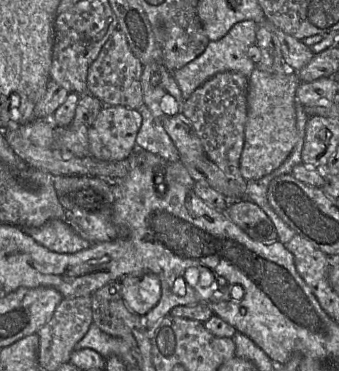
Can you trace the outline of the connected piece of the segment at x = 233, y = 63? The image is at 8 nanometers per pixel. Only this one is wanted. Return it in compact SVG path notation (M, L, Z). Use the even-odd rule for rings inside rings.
M252 20L240 21L232 26L229 32L217 41L210 41L205 51L189 62L183 68L172 72L183 98L186 100L204 82L220 72L239 72L249 78L255 65L248 57L247 51L256 43L256 30L258 24Z

